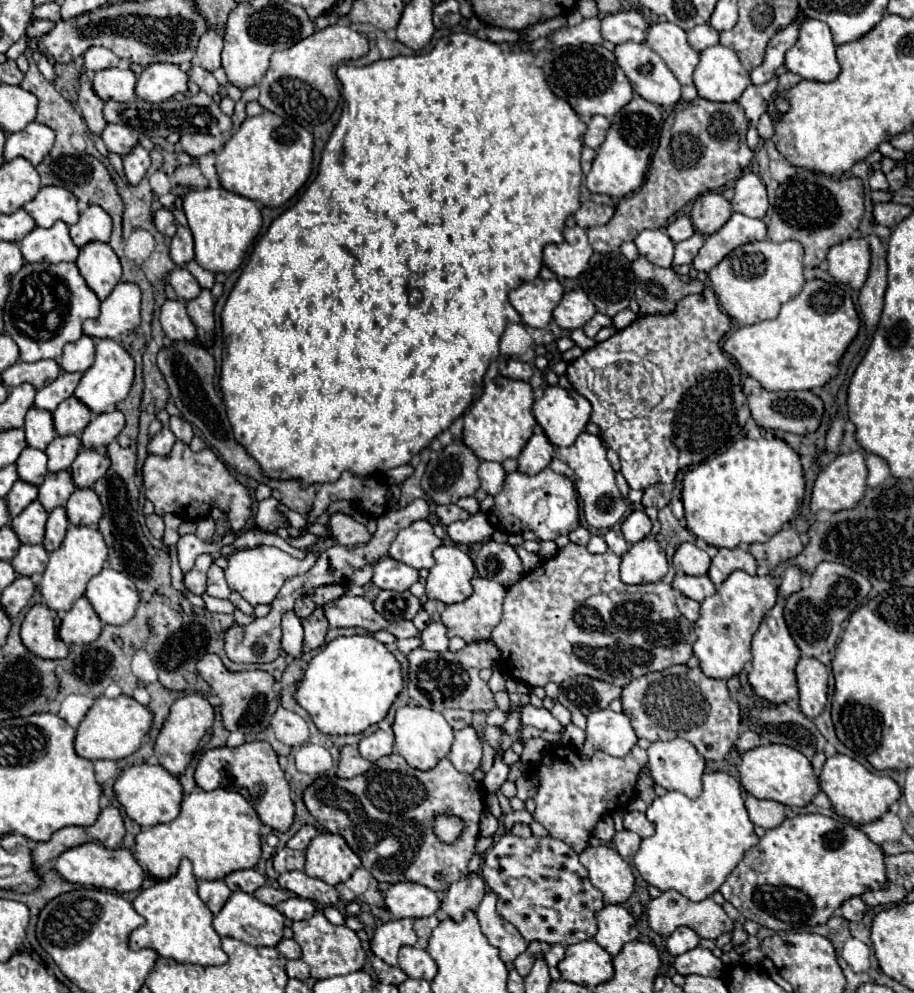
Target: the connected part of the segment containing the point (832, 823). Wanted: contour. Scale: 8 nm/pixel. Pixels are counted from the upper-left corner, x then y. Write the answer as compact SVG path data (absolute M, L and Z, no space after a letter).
M798 814L794 818L788 818L784 820L778 828L772 828L772 830L766 830L766 834L760 838L760 842L756 846L752 846L742 862L732 870L732 874L726 878L726 882L722 884L720 892L722 896L748 920L754 920L766 928L772 928L772 930L794 930L794 928L800 928L800 926L818 926L818 924L826 924L826 920L834 914L836 908L842 906L844 900L852 898L852 896L860 896L868 890L880 890L882 886L886 884L886 866L884 866L884 852L878 844L874 844L860 828L856 828L854 824L850 824L846 820L846 824L842 824L840 820L834 820L834 818L828 818L828 816L822 816L822 814Z

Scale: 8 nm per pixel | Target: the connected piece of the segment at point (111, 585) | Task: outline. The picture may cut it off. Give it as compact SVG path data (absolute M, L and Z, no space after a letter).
M108 566L88 582L84 596L96 610L98 618L112 626L126 624L138 606L138 590L134 582L126 574Z

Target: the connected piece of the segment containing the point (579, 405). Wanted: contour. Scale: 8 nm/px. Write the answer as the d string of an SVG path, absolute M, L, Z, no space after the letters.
M548 386L532 408L538 426L554 446L572 446L576 436L586 428L590 412L592 406L586 398L560 386Z

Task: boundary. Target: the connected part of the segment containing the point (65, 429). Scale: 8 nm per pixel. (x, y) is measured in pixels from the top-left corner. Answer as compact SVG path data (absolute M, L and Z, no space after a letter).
M70 396L52 412L56 436L70 436L70 434L80 436L82 430L88 426L90 416L92 416L92 412L88 412L88 408L84 408L84 404L80 404L80 400Z

